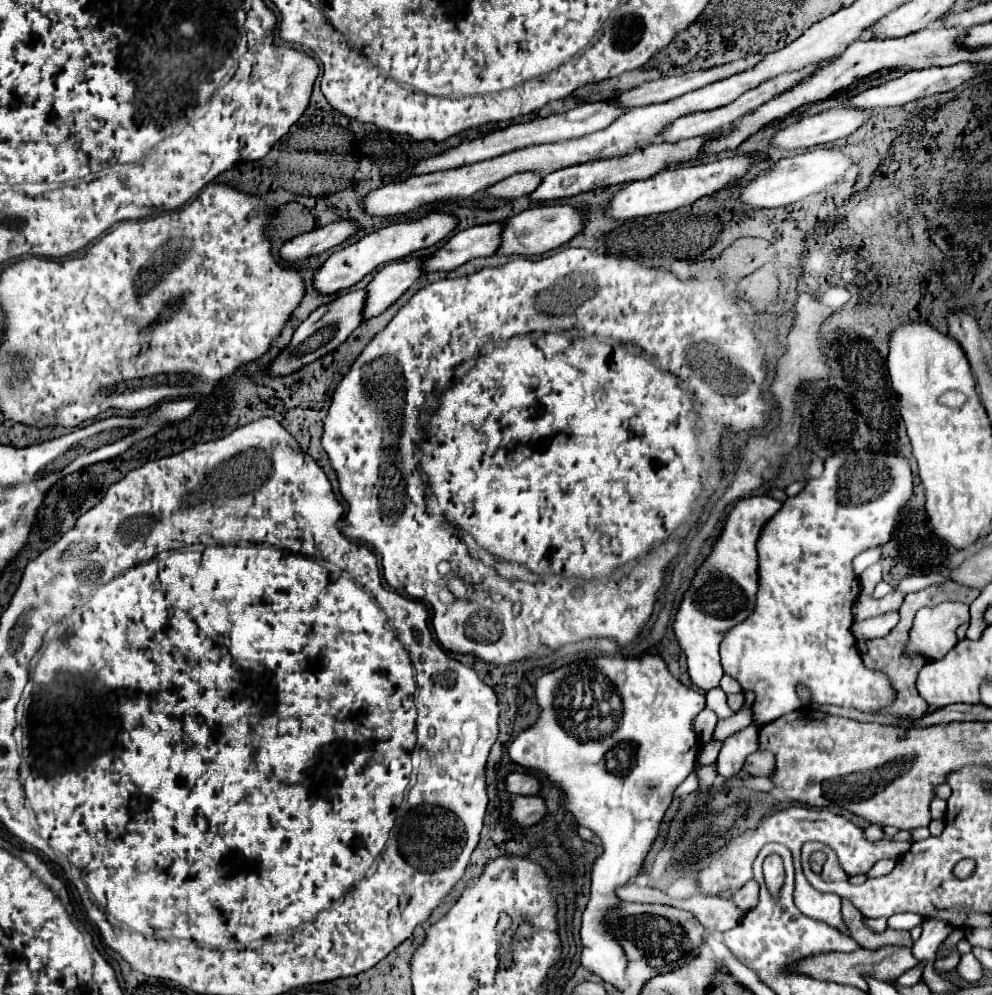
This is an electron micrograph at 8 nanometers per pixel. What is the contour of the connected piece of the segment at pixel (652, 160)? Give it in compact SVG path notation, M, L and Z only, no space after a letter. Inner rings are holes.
M715 134L709 136L701 136L701 138L691 138L689 142L677 142L677 146L647 146L647 148L637 148L627 156L619 156L619 158L607 158L607 160L595 160L589 164L577 164L577 166L569 166L569 168L561 168L555 170L551 174L547 174L543 178L543 182L537 186L535 192L529 194L529 198L533 202L547 202L547 200L561 200L561 198L569 198L569 196L577 196L581 192L589 192L589 190L597 190L597 188L605 188L605 186L613 186L613 184L625 184L631 180L643 180L649 178L653 174L657 174L659 170L663 170L667 164L671 162L681 162L681 160L693 160L701 146L705 144L707 138L713 138Z

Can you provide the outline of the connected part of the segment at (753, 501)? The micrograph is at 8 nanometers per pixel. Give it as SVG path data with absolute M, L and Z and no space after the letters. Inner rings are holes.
M769 496L741 498L727 514L719 538L713 542L711 552L703 564L695 570L689 590L683 594L679 610L675 614L673 630L675 638L687 658L687 670L693 684L701 690L713 690L719 686L723 668L719 662L719 642L725 632L743 622L755 606L757 590L757 550L755 542L763 524L781 508L781 502Z

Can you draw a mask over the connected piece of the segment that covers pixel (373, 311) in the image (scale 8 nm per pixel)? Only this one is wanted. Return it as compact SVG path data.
M421 256L403 262L393 262L375 274L375 278L367 286L363 320L375 318L383 310L387 310L421 276L419 262Z

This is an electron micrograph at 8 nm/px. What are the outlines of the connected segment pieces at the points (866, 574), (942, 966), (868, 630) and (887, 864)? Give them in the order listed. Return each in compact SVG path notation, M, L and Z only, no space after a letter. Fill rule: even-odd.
M873 564L873 566L869 566L869 568L863 570L861 576L859 576L861 592L863 592L863 594L871 594L873 588L875 588L875 584L877 584L879 580L881 580L881 564Z
M953 948L953 950L951 950L947 956L937 958L935 968L937 968L937 970L953 970L957 964L959 964L959 952Z
M887 612L887 614L875 616L875 618L859 620L859 622L853 624L853 634L857 638L867 638L867 640L885 636L897 624L897 618L899 618L897 612Z
M879 860L871 870L869 870L869 878L871 876L883 876L883 874L889 874L895 866L895 860Z

